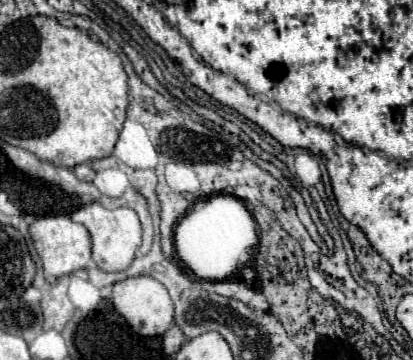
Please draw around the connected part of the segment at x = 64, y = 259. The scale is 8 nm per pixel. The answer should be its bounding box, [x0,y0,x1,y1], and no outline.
[30,213,92,283]

